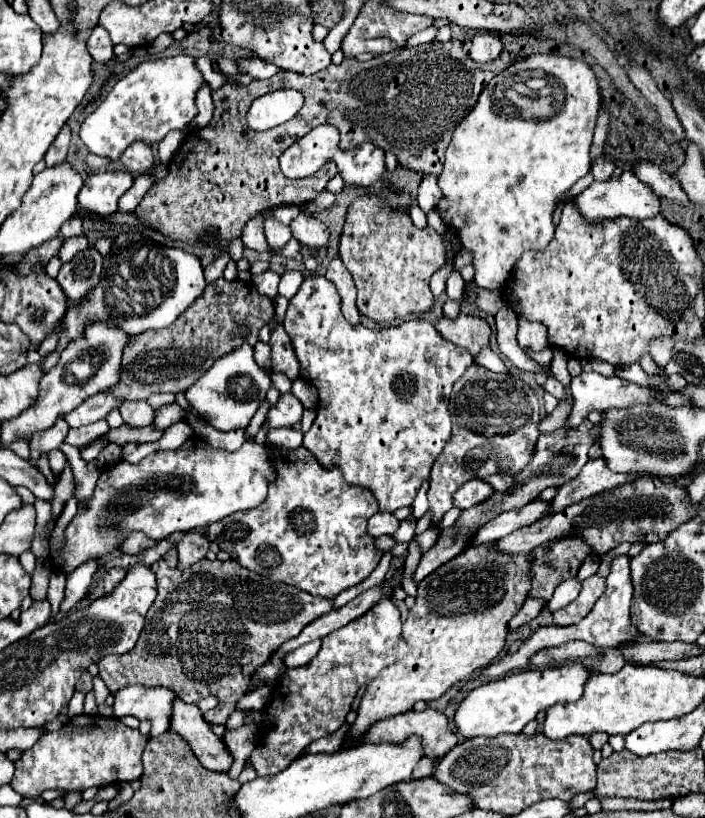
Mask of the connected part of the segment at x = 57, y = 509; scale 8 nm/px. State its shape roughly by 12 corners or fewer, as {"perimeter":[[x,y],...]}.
{"perimeter":[[70,464],[54,486],[52,517],[59,516],[74,492]]}

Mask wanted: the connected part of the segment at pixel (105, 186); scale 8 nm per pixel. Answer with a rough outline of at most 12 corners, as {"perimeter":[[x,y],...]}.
{"perimeter":[[93,172],[81,192],[81,210],[117,212],[131,188],[129,172]]}

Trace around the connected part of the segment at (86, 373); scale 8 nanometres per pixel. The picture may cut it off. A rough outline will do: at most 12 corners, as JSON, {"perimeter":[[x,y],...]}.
{"perimeter":[[87,326],[43,376],[35,404],[1,424],[29,438],[119,382],[129,336]]}

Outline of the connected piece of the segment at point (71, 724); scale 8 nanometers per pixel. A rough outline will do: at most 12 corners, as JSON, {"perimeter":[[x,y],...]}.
{"perimeter":[[73,716],[15,762],[13,790],[139,780],[149,736]]}

